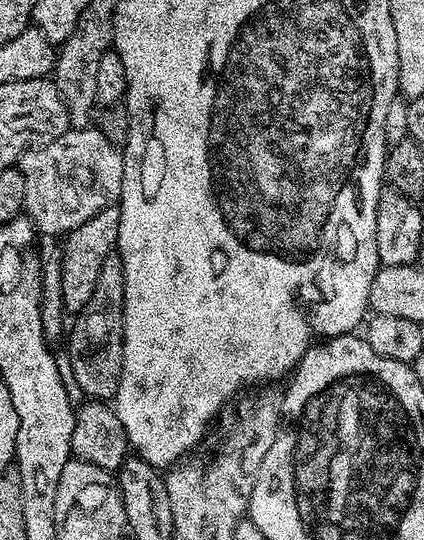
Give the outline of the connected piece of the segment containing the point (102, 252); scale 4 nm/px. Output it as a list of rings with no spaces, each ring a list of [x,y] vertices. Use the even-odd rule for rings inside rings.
[[[115,206],[101,209],[93,214],[93,218],[89,218],[89,222],[81,222],[81,226],[62,237],[63,257],[59,260],[57,275],[64,313],[77,313],[85,306],[85,302],[89,302],[97,286],[97,278],[101,275],[101,265],[111,252],[116,251],[118,242],[119,209]]]

